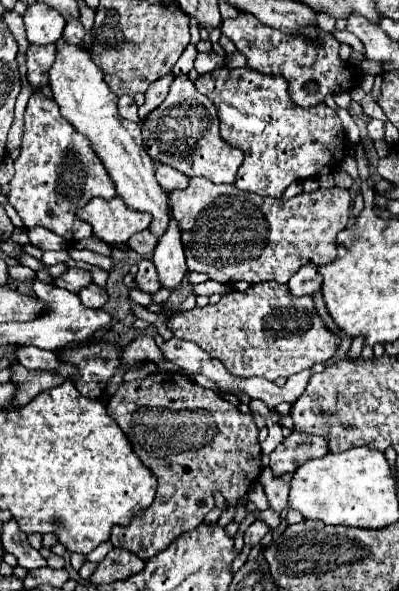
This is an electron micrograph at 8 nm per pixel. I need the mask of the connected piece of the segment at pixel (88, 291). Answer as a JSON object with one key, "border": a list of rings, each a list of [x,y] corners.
{"border":[[[91,283],[89,287],[83,287],[79,293],[79,299],[81,299],[81,303],[83,305],[87,305],[87,307],[103,307],[103,303],[107,301],[107,291],[105,289],[101,289],[101,287],[97,287],[95,283]]]}

